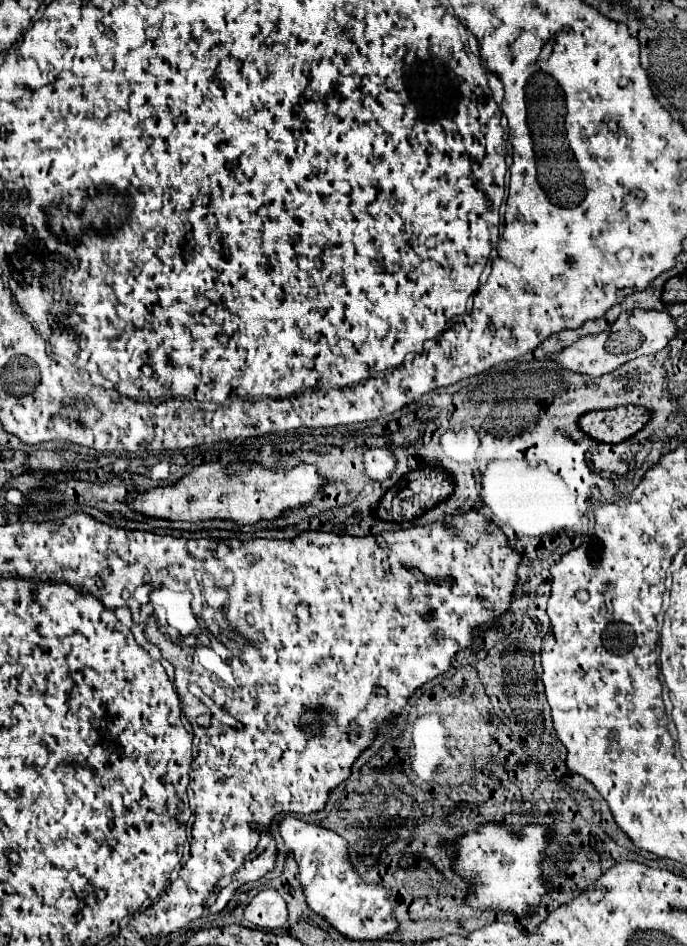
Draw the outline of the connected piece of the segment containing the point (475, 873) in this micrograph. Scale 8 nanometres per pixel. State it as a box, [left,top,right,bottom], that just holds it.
[453,823,549,917]

